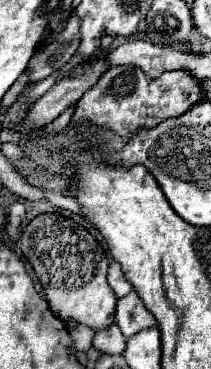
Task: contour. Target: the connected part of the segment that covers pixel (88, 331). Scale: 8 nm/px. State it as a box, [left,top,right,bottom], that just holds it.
[70,324,94,352]

